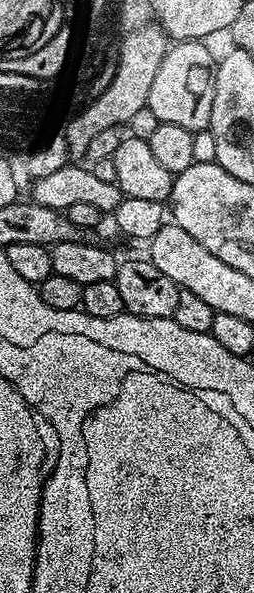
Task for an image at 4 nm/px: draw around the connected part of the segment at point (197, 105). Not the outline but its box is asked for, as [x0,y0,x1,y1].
[147,40,216,133]

